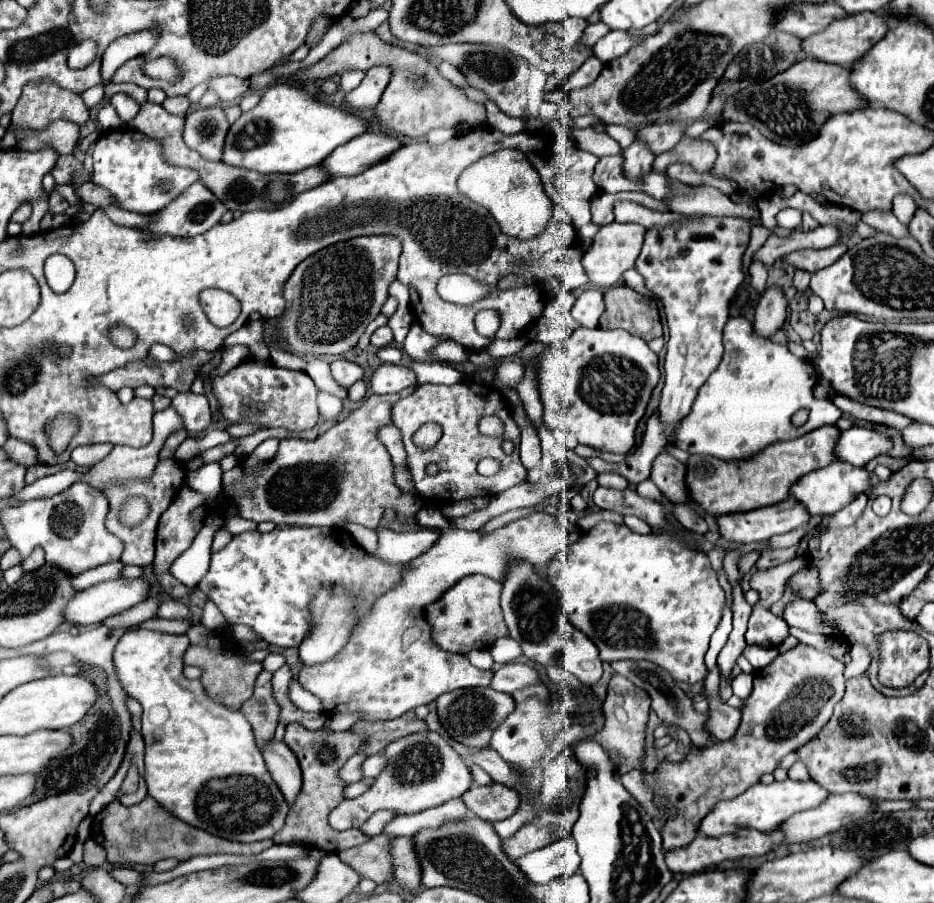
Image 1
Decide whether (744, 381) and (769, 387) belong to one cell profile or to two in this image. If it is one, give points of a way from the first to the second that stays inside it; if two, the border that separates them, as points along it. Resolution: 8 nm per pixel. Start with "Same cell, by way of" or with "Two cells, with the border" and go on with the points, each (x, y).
Same cell, by way of (757, 383)

